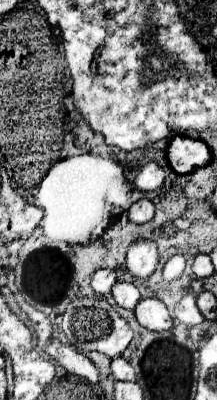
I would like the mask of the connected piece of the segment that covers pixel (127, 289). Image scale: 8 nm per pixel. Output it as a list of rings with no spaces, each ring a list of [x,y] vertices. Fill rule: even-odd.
[[[116,282],[112,286],[112,296],[122,308],[134,308],[140,302],[140,292],[132,282]]]

